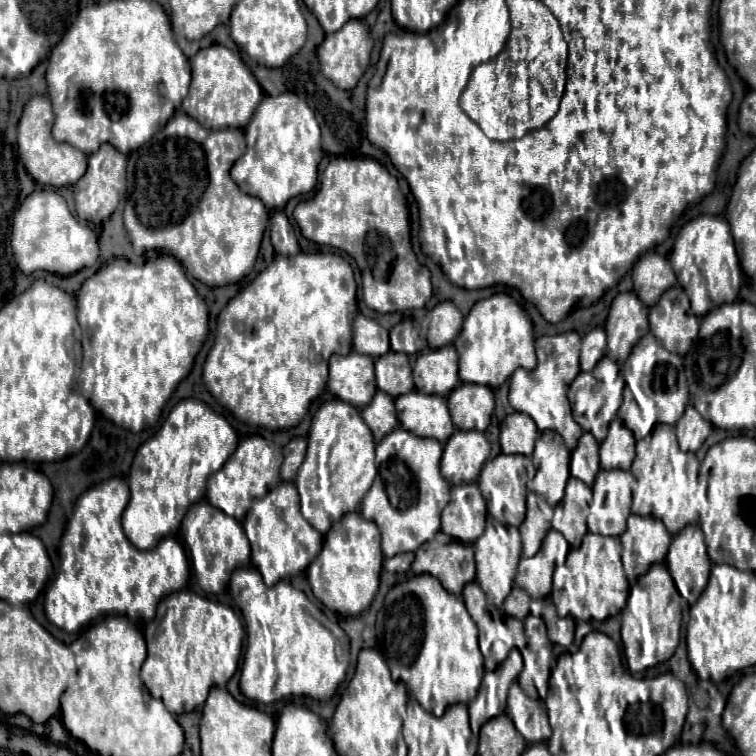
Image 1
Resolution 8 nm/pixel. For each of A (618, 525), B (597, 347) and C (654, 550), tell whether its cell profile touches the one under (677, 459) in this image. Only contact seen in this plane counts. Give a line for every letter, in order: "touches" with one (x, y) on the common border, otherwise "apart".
A: touches (631, 490)
B: apart
C: touches (654, 517)

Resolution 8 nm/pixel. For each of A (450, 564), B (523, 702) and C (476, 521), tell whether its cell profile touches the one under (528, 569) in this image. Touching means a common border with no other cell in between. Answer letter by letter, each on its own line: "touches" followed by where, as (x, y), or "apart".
A: apart
B: apart
C: apart

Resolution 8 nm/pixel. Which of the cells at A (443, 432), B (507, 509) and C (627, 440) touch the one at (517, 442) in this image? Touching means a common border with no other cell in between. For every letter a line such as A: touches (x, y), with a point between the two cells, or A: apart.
A: apart
B: touches (516, 453)
C: apart

